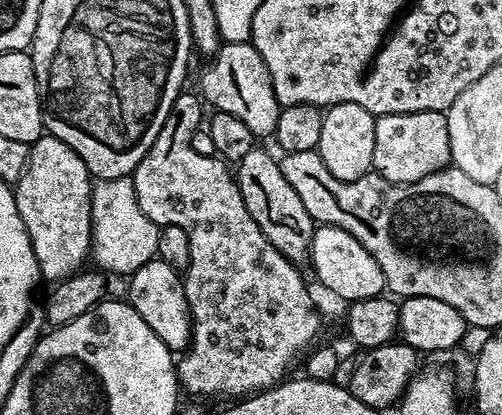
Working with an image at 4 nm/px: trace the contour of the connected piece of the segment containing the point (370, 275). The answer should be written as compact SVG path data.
M320 225L313 232L311 265L317 279L344 303L378 297L385 292L384 272L382 267L378 267L378 259L374 259L374 255L370 255L354 235L350 235L350 231L342 231L342 227Z

